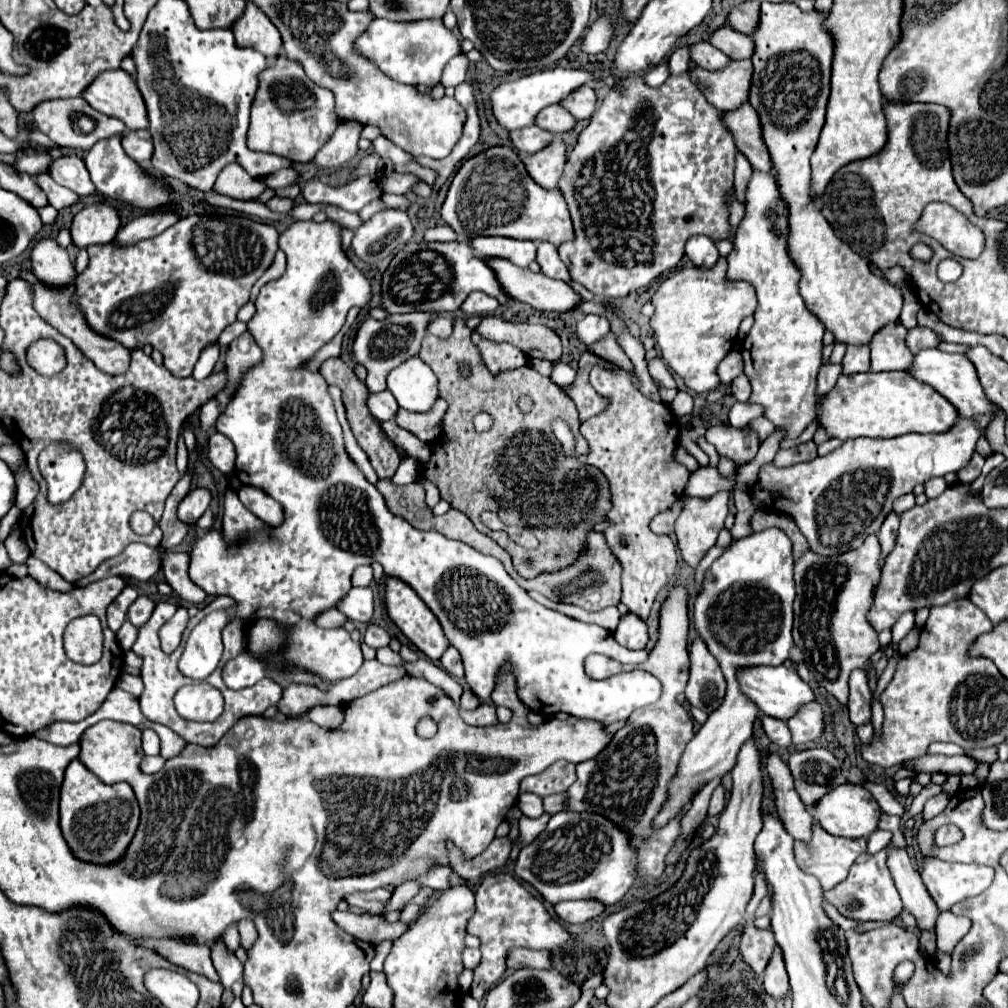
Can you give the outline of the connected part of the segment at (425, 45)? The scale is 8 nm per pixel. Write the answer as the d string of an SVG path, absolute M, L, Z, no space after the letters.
M374 18L370 26L358 36L354 48L362 58L370 60L388 78L412 86L436 86L440 82L442 68L448 64L448 60L462 54L458 38L438 18L420 22L392 22L384 18Z

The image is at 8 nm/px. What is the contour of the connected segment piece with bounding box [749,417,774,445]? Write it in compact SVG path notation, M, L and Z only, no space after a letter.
M764 417L751 420L749 425L755 432L758 433L759 445L763 443L763 439L767 439L767 437L774 431L773 424Z

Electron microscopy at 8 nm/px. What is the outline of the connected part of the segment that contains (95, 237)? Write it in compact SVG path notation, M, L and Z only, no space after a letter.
M92 204L80 210L72 220L72 244L88 248L94 244L110 244L120 228L116 210L108 204Z

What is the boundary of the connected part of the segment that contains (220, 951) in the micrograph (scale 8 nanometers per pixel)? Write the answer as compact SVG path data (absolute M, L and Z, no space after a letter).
M218 938L218 942L212 946L212 962L222 978L222 986L225 989L231 989L234 980L242 982L242 978L240 978L242 962L234 954L230 954L230 950L222 938Z

